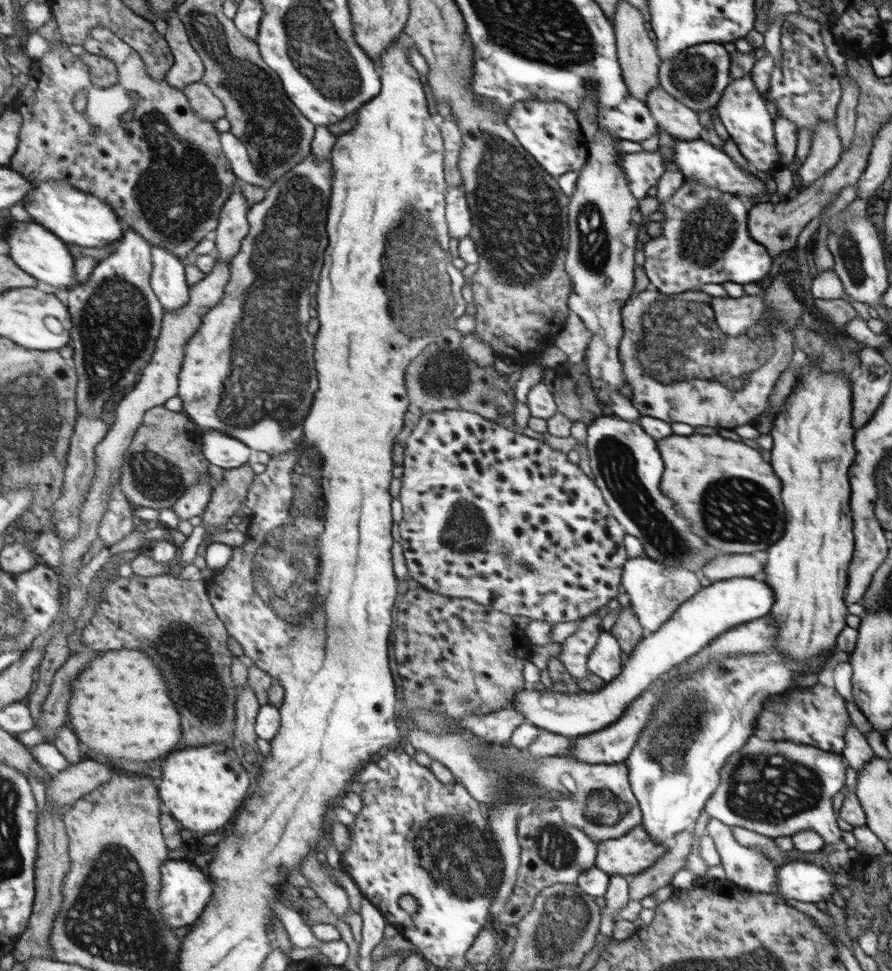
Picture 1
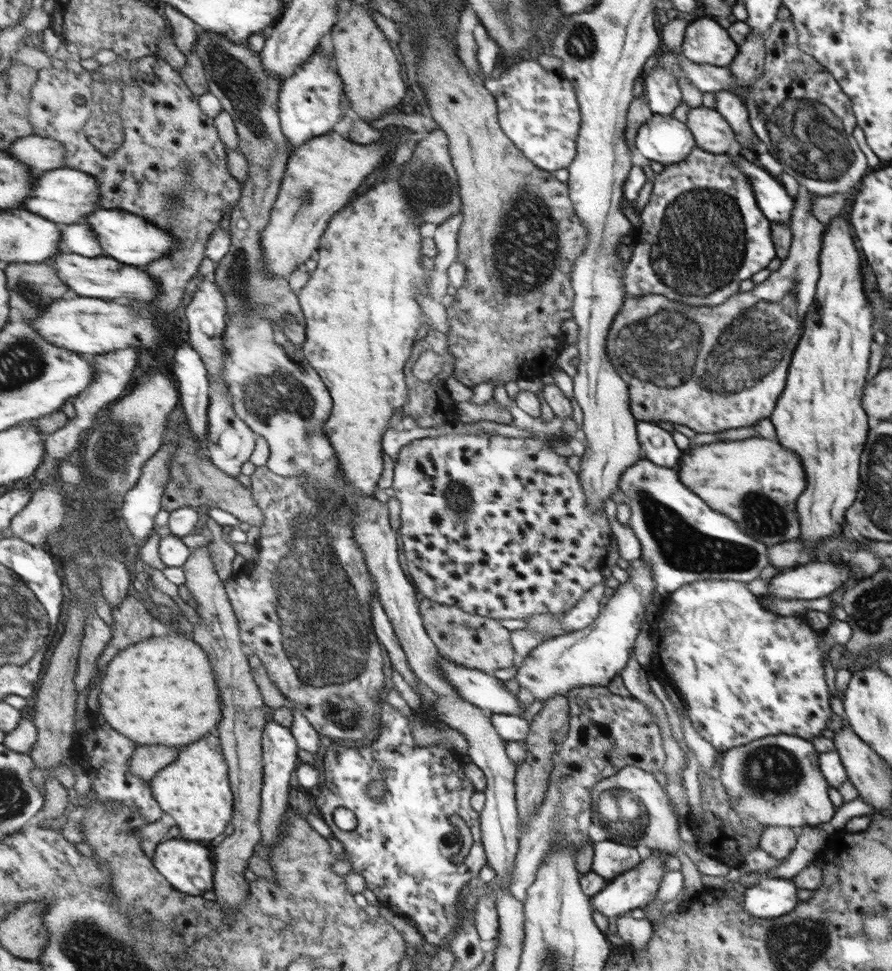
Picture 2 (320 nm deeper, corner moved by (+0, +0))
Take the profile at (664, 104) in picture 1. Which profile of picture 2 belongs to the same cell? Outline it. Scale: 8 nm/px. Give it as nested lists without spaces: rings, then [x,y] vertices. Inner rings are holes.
[[[692,108],[687,115],[689,128],[696,138],[696,146],[711,153],[726,154],[735,149],[736,138],[730,123],[715,109]]]

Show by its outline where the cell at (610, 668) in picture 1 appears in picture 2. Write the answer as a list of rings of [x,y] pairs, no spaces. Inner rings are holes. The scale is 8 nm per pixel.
[[[642,556],[630,562],[627,572],[630,578],[609,592],[608,602],[590,626],[542,641],[526,658],[520,659],[515,678],[521,688],[527,688],[536,700],[546,701],[558,694],[566,695],[577,686],[607,687],[622,672],[657,585],[650,565]]]

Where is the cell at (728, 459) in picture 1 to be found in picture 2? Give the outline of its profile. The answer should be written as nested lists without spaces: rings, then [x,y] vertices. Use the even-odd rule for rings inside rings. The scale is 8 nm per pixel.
[[[756,437],[738,442],[706,444],[690,450],[682,458],[682,478],[698,492],[706,504],[714,504],[718,512],[730,512],[738,525],[750,536],[766,540],[766,546],[788,542],[800,536],[800,520],[796,514],[796,500],[806,490],[806,474],[796,452],[782,448],[778,442]]]

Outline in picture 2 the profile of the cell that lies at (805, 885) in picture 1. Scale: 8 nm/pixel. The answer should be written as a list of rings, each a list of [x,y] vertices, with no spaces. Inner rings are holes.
[[[765,878],[743,896],[746,913],[756,919],[776,919],[793,912],[798,902],[797,886],[790,878]]]

